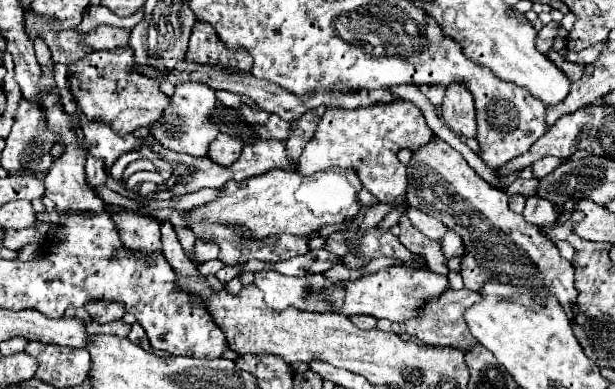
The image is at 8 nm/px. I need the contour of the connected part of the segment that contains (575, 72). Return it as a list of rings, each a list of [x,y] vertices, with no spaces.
[[[553,51],[553,53],[549,53],[547,57],[557,57],[557,65],[561,65],[561,69],[565,69],[565,73],[569,73],[569,79],[571,81],[577,81],[577,79],[581,79],[583,77],[583,73],[585,73],[585,65],[581,63],[571,63],[571,61],[567,61],[561,53],[557,53],[557,51]]]

